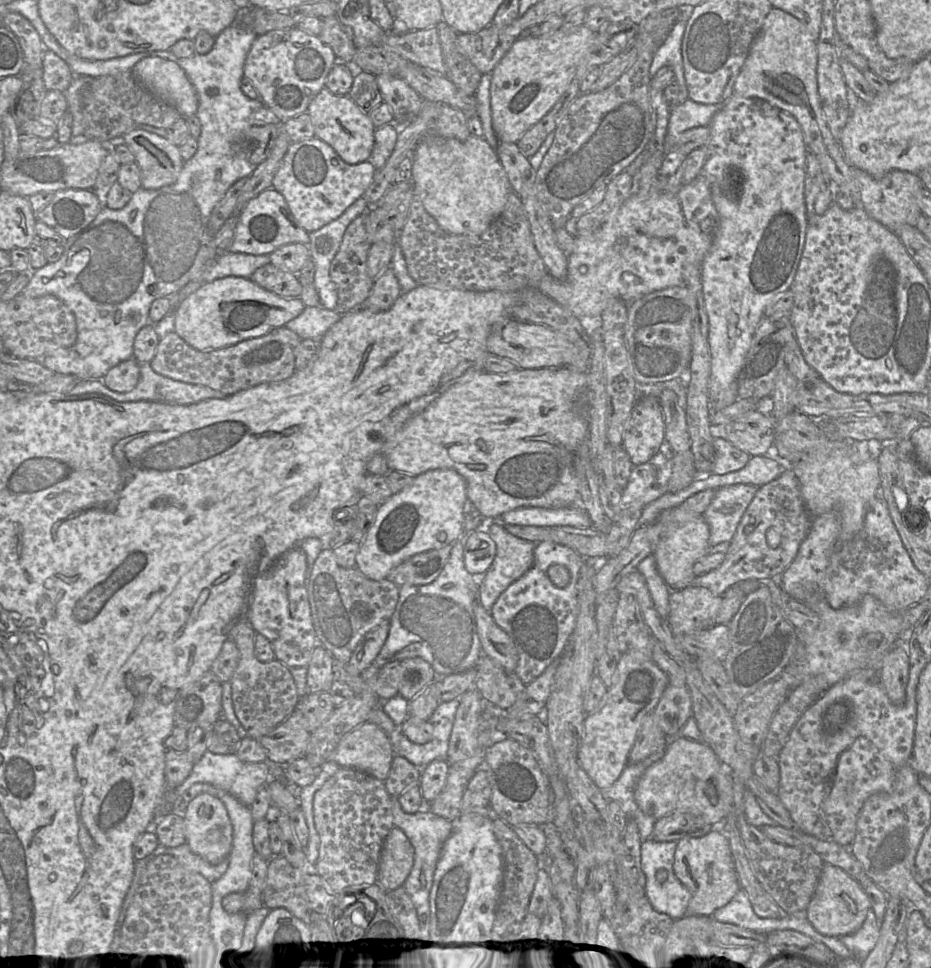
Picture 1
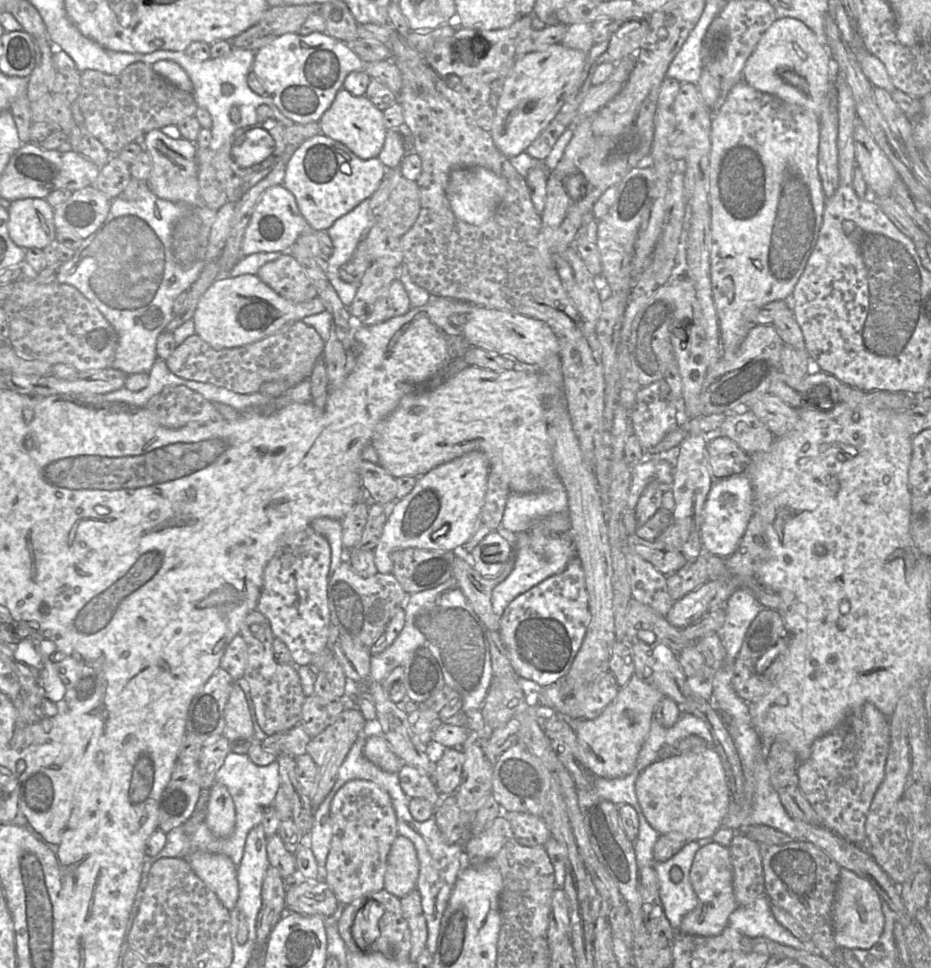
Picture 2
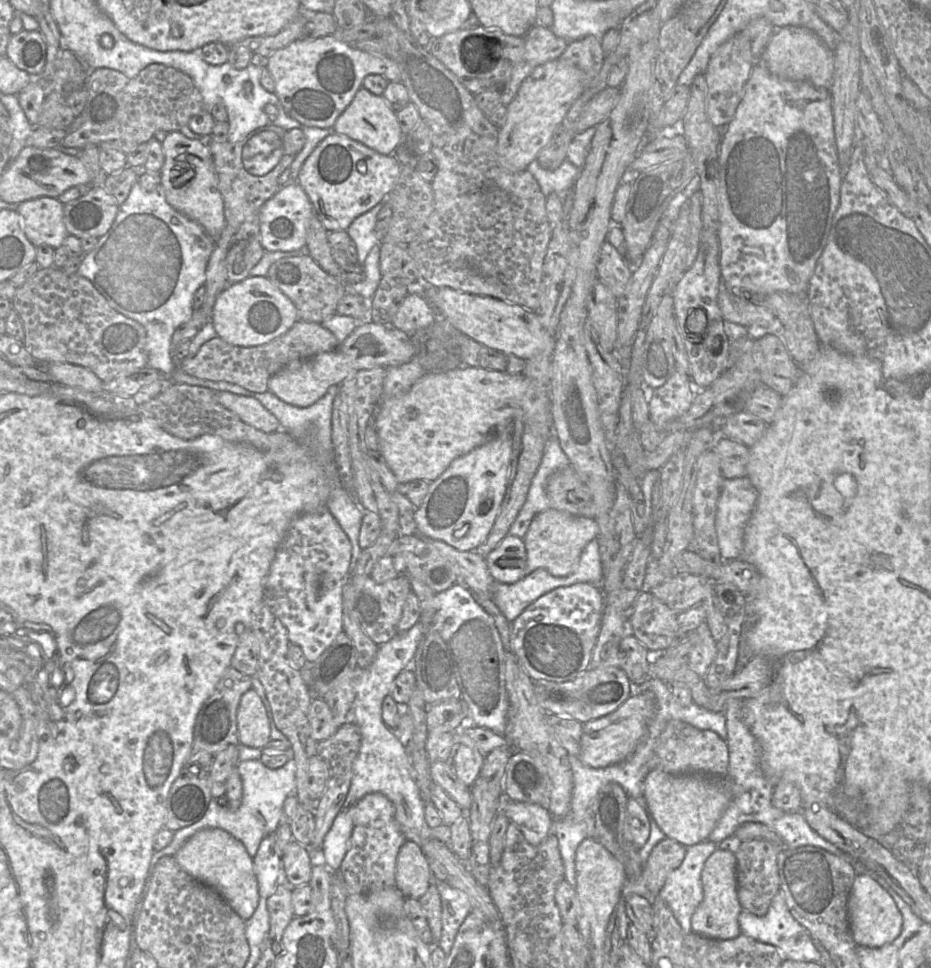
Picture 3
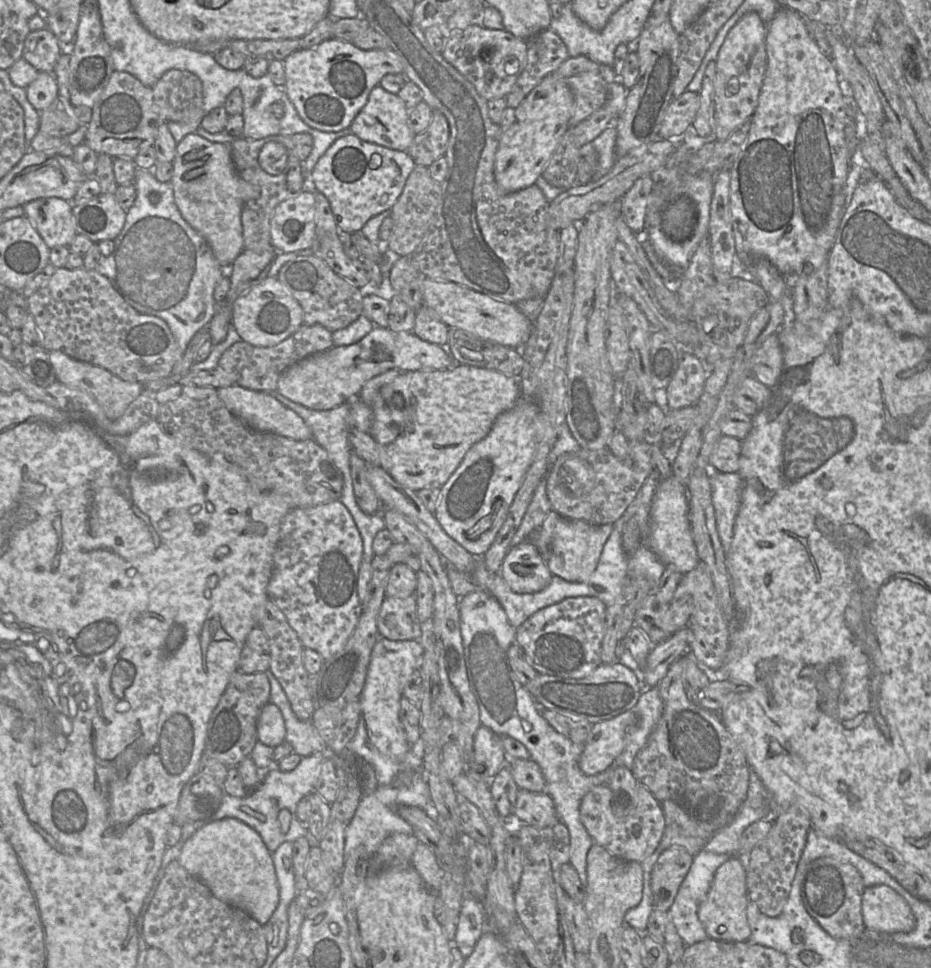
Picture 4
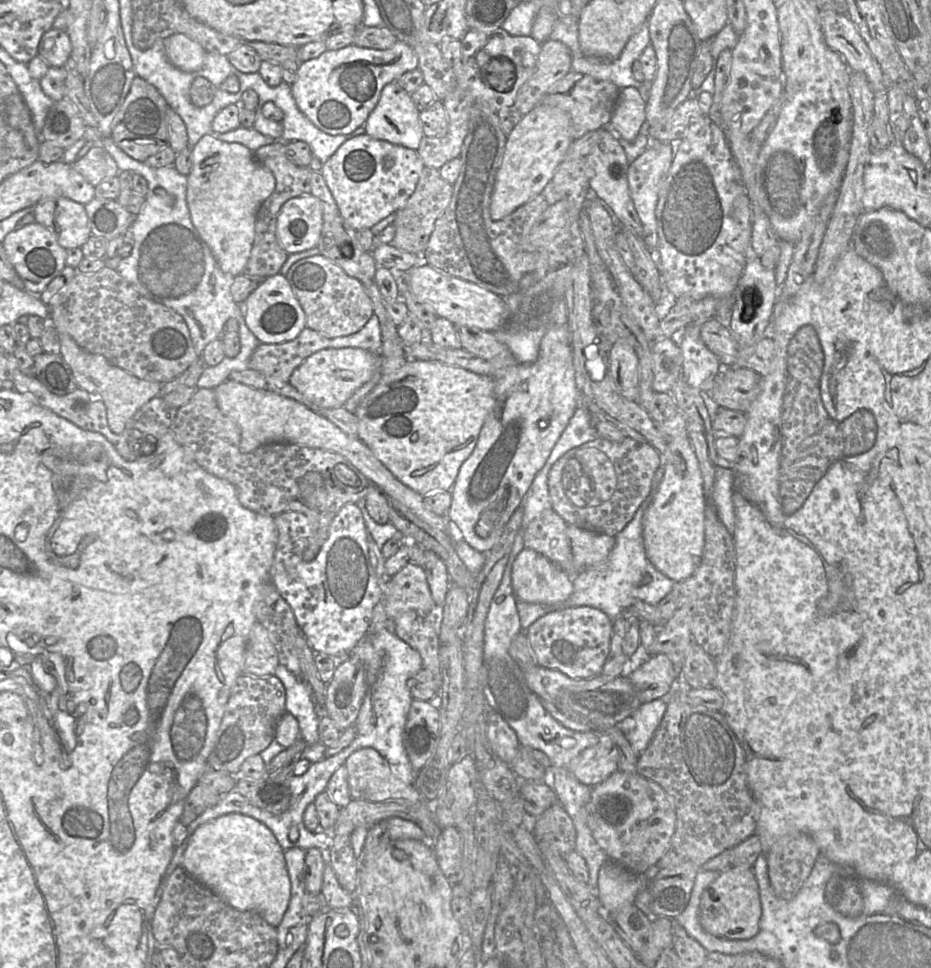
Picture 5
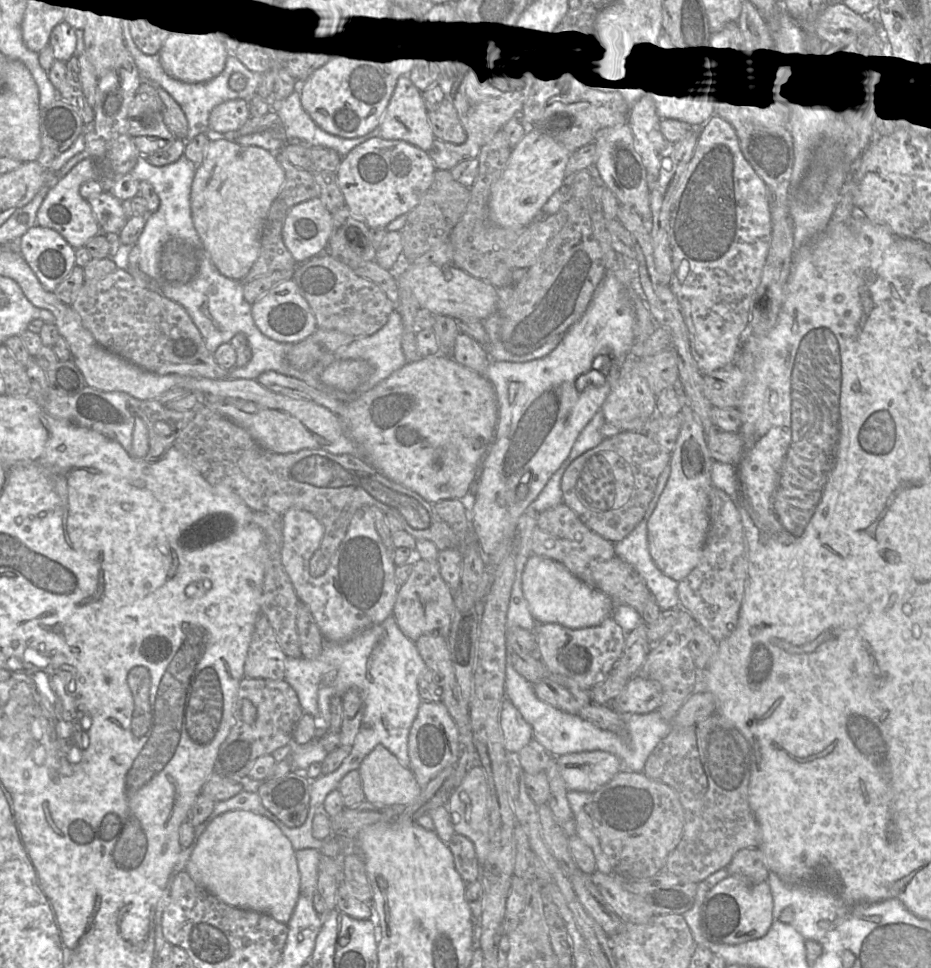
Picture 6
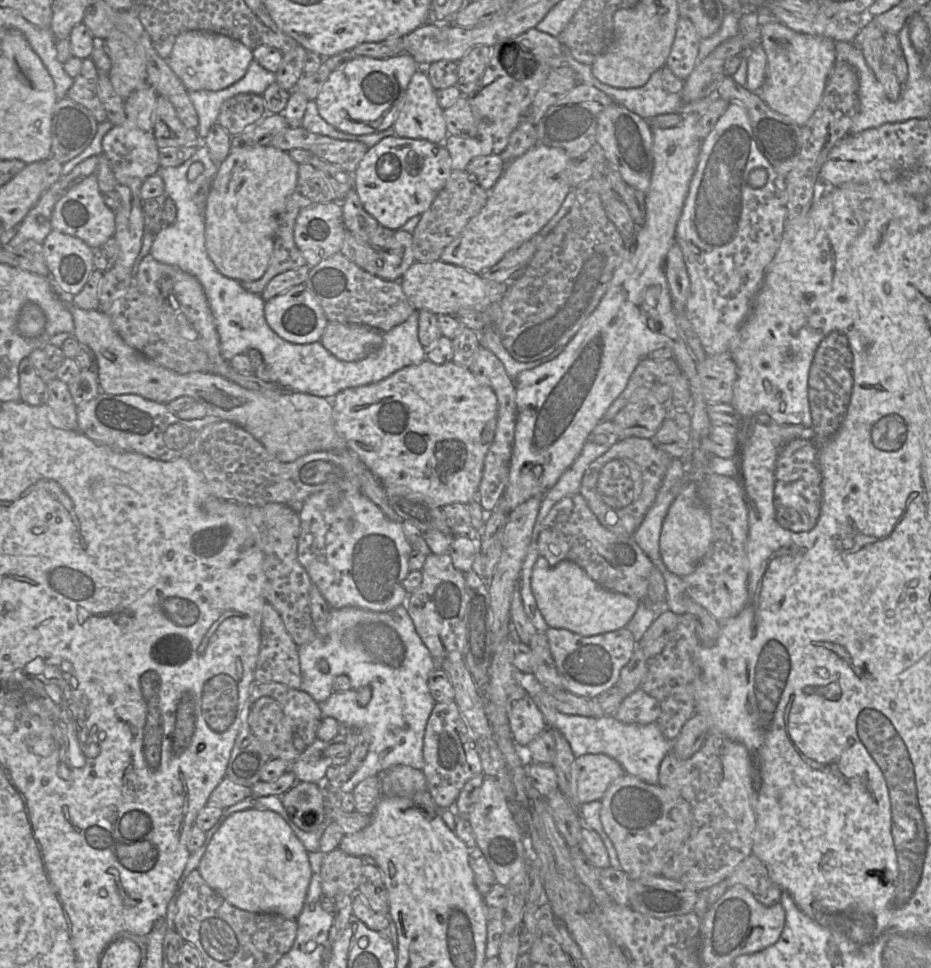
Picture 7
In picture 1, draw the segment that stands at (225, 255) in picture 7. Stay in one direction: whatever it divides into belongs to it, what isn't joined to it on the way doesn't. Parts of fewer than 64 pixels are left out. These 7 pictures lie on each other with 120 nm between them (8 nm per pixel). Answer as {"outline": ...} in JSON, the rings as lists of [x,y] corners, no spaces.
{"outline":[[[134,129],[122,136],[141,171],[141,187],[157,190],[177,180],[184,161],[178,146],[153,133]]]}

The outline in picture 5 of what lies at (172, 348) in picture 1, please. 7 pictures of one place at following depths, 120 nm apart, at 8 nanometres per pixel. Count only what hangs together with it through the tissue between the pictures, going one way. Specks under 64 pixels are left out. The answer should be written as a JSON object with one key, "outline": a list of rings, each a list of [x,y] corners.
{"outline":[[[305,327],[291,341],[280,344],[260,343],[249,359],[249,369],[261,373],[269,384],[282,387],[305,359],[317,351],[329,348],[332,339]]]}

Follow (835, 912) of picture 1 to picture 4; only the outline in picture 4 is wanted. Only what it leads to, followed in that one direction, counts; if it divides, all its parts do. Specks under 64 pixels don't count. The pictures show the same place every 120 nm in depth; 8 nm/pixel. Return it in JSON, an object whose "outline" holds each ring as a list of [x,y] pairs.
{"outline":[[[886,885],[864,890],[862,916],[866,929],[885,933],[907,933],[915,927],[915,917],[907,902]]]}

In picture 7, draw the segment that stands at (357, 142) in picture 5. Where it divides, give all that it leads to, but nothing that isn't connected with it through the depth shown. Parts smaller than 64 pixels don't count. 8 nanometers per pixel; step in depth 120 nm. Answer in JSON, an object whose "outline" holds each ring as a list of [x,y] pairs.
{"outline":[[[385,137],[370,147],[360,161],[353,173],[354,189],[365,211],[374,217],[380,226],[397,231],[410,218],[422,215],[430,208],[438,193],[445,186],[451,172],[451,157],[443,145],[423,139]]]}

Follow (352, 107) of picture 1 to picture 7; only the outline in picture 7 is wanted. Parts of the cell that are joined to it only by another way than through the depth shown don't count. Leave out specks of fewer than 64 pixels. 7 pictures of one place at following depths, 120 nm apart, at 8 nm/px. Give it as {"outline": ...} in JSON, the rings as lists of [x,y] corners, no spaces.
{"outline":[[[418,69],[409,82],[392,125],[395,136],[423,139],[436,144],[444,141],[448,133],[443,111],[425,70]]]}

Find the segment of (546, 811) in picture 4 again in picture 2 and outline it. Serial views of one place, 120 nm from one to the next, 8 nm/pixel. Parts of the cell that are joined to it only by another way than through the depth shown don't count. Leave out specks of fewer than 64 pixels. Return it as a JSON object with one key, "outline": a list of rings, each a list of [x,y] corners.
{"outline":[[[524,812],[505,813],[510,821],[516,840],[523,846],[544,846],[551,837],[541,816]]]}

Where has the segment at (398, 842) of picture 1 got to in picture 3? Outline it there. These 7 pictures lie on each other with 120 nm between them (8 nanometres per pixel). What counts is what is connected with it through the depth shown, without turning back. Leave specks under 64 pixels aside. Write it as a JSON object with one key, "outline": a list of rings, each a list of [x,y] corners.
{"outline":[[[406,840],[397,855],[395,884],[404,897],[418,900],[432,884],[432,871],[422,849]]]}

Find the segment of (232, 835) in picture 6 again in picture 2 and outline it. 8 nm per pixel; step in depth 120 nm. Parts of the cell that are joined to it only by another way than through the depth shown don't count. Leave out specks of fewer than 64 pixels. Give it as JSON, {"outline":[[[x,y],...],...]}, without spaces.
{"outline":[[[196,851],[186,857],[193,872],[216,894],[229,911],[237,904],[239,885],[237,866],[224,855]]]}

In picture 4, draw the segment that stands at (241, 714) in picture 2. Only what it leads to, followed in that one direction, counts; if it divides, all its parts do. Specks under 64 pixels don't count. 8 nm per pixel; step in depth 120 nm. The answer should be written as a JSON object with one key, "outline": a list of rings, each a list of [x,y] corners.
{"outline":[[[272,703],[266,704],[257,720],[258,741],[275,748],[285,741],[285,721],[279,707]]]}

